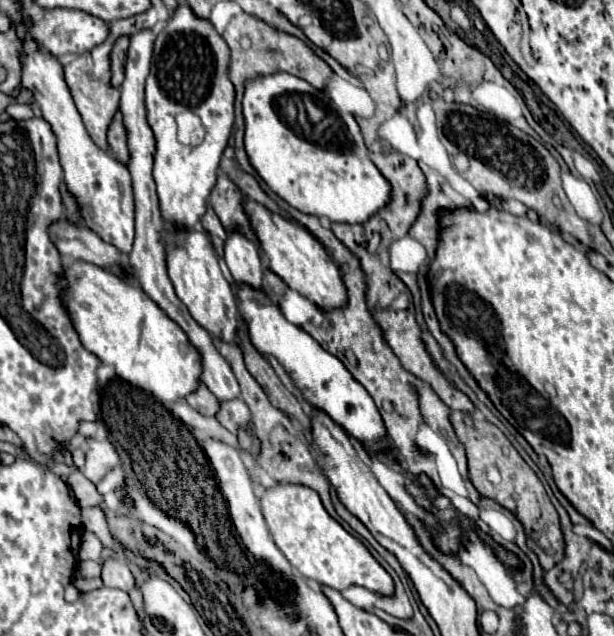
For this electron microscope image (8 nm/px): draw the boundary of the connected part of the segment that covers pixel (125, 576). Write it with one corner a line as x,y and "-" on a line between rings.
109,557
103,561
101,579
103,579
105,587
115,587
115,589
123,589
123,591
131,591
135,587
133,573
129,571
129,567
125,563
121,563
115,557

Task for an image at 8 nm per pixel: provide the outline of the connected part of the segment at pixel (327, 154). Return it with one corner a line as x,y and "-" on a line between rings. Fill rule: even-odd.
273,73
273,75
259,75
255,79
245,81
245,95
243,95
243,117
245,117
245,151
249,163
255,167
259,177
267,183
271,191
275,191
281,199
285,199
291,207
317,215
329,217
329,221
339,223
363,223
371,213
379,211
387,205
391,185
379,173
379,169
367,157
367,149
359,131
359,125
353,115
339,111
339,121
331,113
331,101
321,95
313,85
307,81
293,77
289,73
-
291,99
291,123
285,121
283,109

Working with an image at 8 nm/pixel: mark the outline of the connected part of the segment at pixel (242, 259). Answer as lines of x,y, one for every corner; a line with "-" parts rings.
239,233
229,235
225,241
225,263
237,285
247,285
255,291
261,291
263,263
253,241

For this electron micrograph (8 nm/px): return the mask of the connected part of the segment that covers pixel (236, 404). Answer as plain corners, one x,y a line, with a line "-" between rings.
229,399
229,401
219,401
219,411
217,411
217,421
235,433
241,425
251,423
251,413
247,405
241,399

